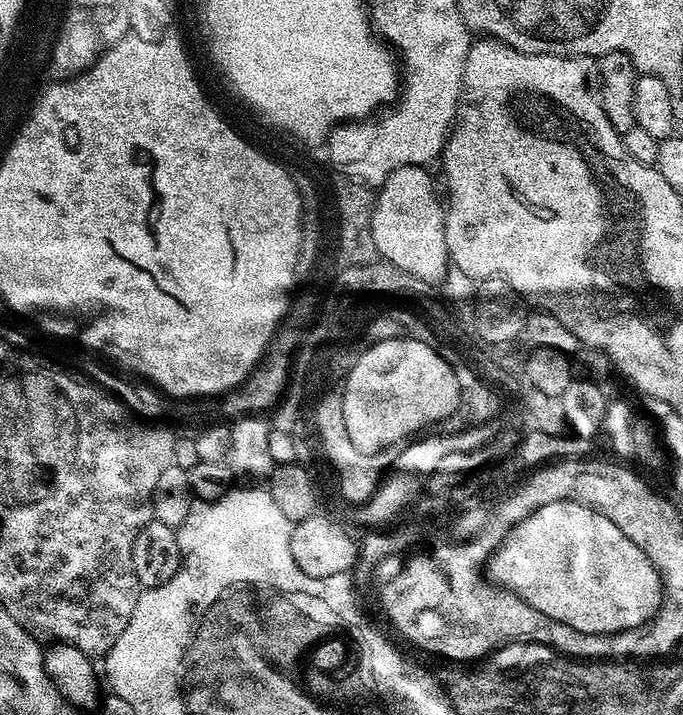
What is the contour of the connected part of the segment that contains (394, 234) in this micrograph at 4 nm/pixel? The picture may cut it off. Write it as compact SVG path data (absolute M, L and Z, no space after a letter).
M415 164L414 166L402 166L386 178L386 182L379 185L375 193L375 208L370 231L372 244L377 248L379 255L390 261L394 266L423 280L425 285L439 285L444 275L448 272L450 261L448 259L448 247L446 246L446 230L444 229L445 205L436 197L436 188L432 185L432 176L427 167Z

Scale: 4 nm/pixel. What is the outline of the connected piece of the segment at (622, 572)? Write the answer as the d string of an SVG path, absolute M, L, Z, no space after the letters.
M555 500L534 510L525 520L519 520L517 524L513 524L501 539L499 548L489 555L486 572L491 583L508 589L530 606L534 606L534 610L541 617L549 616L549 621L574 626L574 630L586 630L586 634L608 634L627 628L641 628L656 615L656 611L660 608L660 601L664 599L664 586L660 582L660 571L652 565L652 559L641 548L634 546L634 542L630 542L630 538L626 538L626 534L622 534L622 530L618 530L618 526L614 522L610 522L610 518L573 500Z

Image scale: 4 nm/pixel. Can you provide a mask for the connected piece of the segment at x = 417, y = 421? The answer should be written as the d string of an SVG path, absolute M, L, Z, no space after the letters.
M403 335L397 340L375 341L363 349L364 353L355 357L355 364L345 384L342 418L346 418L346 434L350 434L350 442L354 442L358 450L377 452L391 444L400 444L408 440L407 436L415 437L419 428L427 424L436 426L440 420L455 413L461 392L458 378L451 363L432 346L427 340L414 340Z

